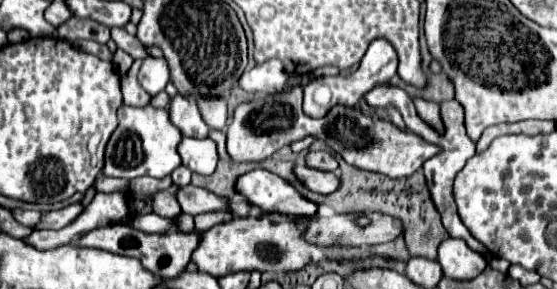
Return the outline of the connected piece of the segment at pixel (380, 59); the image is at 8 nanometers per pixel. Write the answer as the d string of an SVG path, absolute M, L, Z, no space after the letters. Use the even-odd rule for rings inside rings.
M376 39L372 41L372 45L368 47L360 67L350 75L350 77L342 77L342 75L334 75L334 77L316 77L312 79L306 87L304 87L304 113L308 117L324 117L330 107L334 107L336 103L340 105L358 105L358 101L376 85L384 85L394 77L394 69L398 67L398 57L394 47L390 45L390 41L386 39Z

